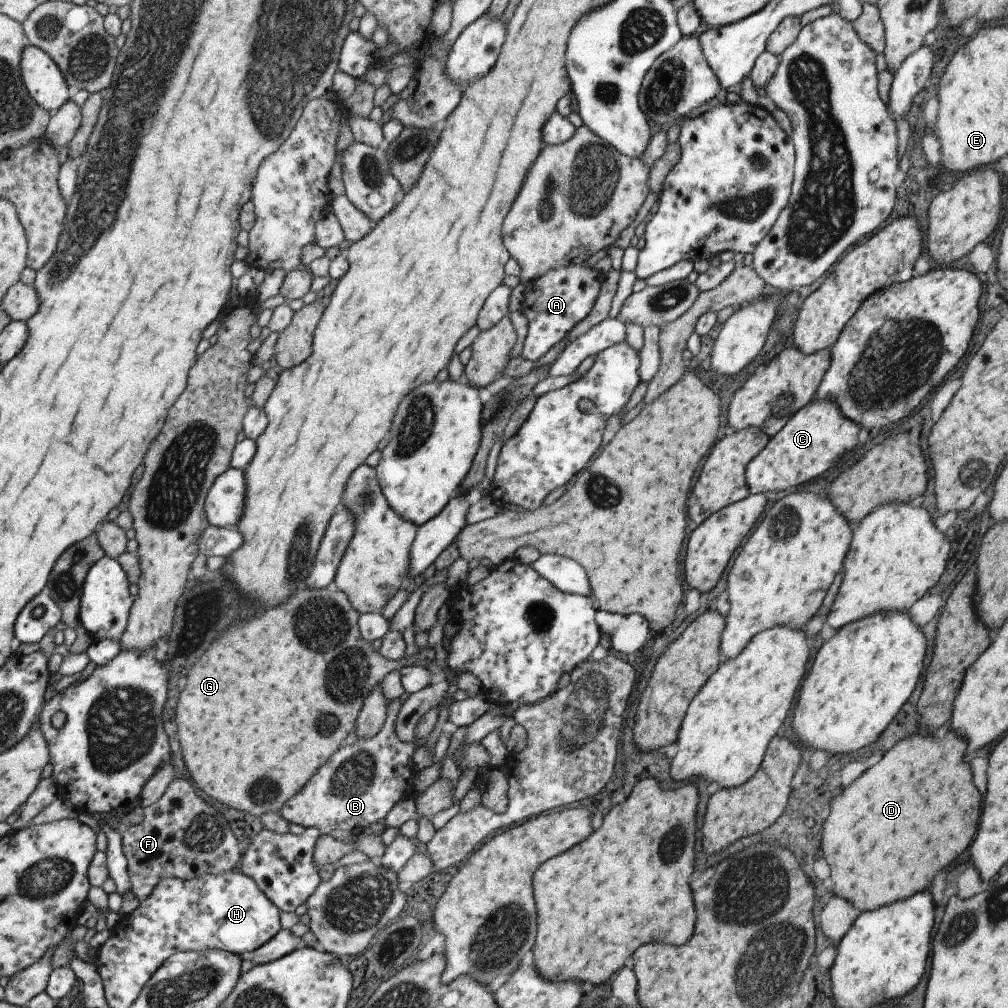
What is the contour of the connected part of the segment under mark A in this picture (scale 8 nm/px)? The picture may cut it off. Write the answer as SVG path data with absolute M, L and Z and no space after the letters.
M567 263L562 267L545 271L529 285L526 285L520 309L527 319L527 334L520 351L521 358L537 360L555 342L559 342L561 338L565 337L575 324L583 320L589 314L589 310L599 294L603 276L604 274L599 270L584 268L582 264Z

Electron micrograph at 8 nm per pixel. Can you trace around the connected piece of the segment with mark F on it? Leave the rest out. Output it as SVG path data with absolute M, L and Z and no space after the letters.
M173 779L156 802L143 808L141 822L125 827L120 835L129 888L139 901L165 877L187 880L202 874L233 871L243 853L223 816L211 804L204 803L189 782L181 779Z

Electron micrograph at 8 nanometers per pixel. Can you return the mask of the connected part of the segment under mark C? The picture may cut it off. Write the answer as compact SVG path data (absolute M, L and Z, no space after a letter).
M817 398L796 410L777 434L768 437L763 450L747 463L744 477L748 494L787 490L829 470L845 452L855 448L859 438L859 428L843 416L835 403Z

